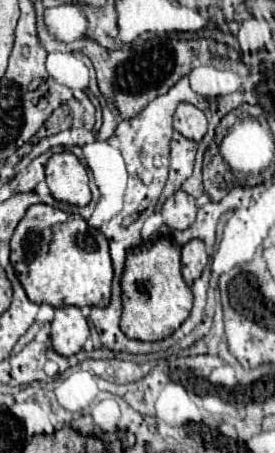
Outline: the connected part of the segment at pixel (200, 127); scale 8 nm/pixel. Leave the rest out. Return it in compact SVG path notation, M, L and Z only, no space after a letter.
M181 103L175 111L175 117L173 117L173 127L187 139L193 139L193 141L201 141L203 135L207 133L207 119L205 119L205 113L201 109L197 109L195 105L191 103Z

